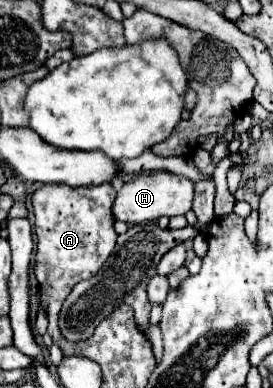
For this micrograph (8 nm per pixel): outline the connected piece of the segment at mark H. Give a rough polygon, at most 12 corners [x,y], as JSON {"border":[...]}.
{"border":[[171,172],[131,176],[115,220],[143,224],[187,214],[195,184]]}

